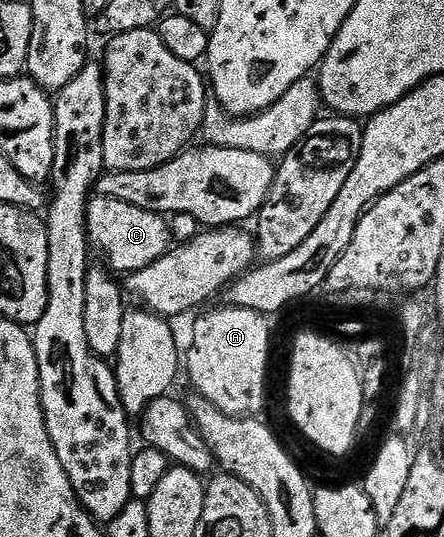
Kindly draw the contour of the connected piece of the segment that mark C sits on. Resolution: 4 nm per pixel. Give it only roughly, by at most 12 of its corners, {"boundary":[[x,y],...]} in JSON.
{"boundary":[[104,195],[87,237],[124,276],[173,247],[164,216]]}

